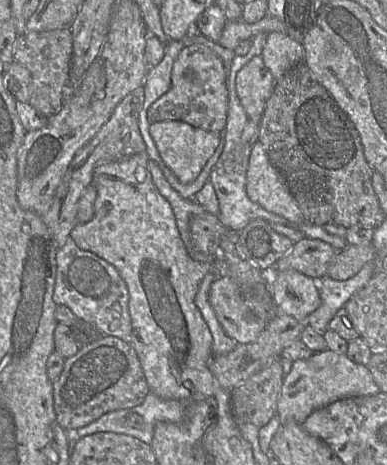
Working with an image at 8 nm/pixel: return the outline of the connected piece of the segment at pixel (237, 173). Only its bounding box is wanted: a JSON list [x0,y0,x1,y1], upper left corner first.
[210,33,347,251]

